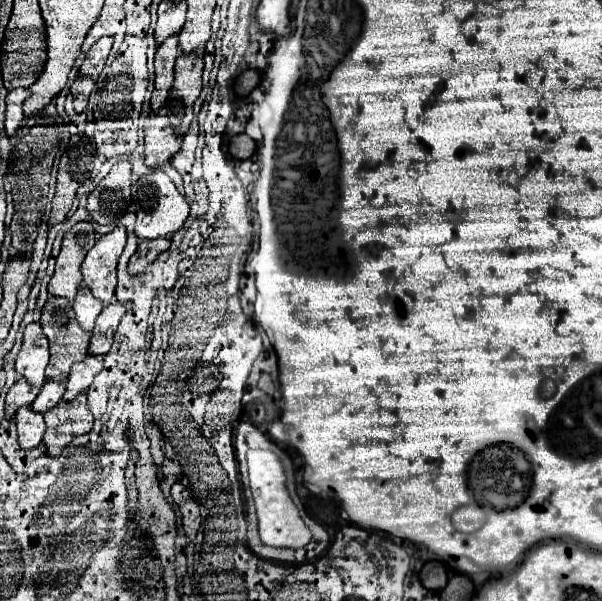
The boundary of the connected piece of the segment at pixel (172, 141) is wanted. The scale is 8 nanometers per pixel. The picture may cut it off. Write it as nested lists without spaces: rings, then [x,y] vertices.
[[[145,138],[145,164],[159,168],[181,150],[179,138]]]

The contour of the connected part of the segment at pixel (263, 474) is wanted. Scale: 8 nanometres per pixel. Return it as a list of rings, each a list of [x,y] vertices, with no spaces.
[[[249,450],[247,464],[249,464],[251,492],[253,492],[253,500],[257,506],[261,542],[267,546],[275,546],[275,548],[303,548],[303,546],[307,546],[311,542],[311,530],[301,520],[301,516],[287,492],[281,460],[271,450]]]

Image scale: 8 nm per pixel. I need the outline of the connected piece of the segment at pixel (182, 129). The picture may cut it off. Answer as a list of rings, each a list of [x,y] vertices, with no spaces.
[[[203,50],[195,54],[181,54],[175,62],[175,82],[165,104],[165,114],[171,120],[173,130],[183,136],[193,120],[193,102],[201,92],[203,74]]]

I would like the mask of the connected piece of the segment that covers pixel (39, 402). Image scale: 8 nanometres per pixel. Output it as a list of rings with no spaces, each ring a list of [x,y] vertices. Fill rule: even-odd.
[[[47,382],[47,384],[41,388],[41,392],[37,394],[35,402],[31,404],[31,410],[39,412],[39,414],[43,414],[43,412],[51,410],[51,408],[53,408],[53,406],[61,400],[63,392],[65,392],[65,386],[63,386],[63,384],[57,384],[57,382]]]

